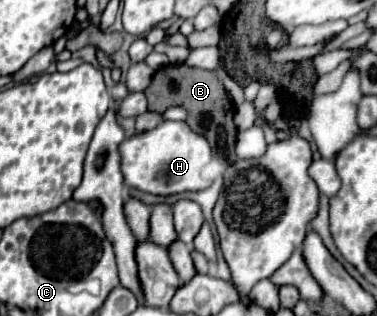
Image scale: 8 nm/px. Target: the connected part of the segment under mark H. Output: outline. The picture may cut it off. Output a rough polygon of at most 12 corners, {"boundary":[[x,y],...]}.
{"boundary":[[182,121],[120,147],[124,183],[154,195],[210,187],[212,151]]}

